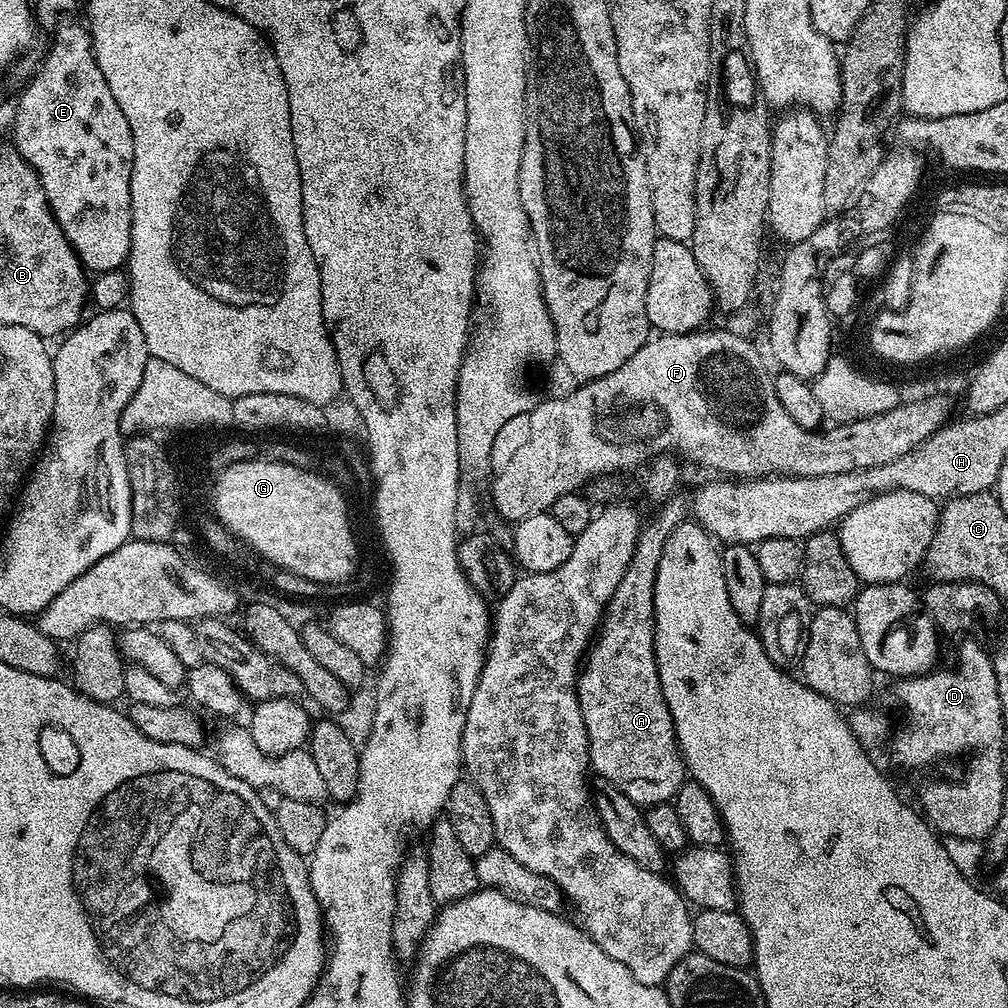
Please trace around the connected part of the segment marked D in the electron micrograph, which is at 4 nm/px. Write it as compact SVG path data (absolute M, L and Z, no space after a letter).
M968 640L960 648L960 661L957 662L956 668L937 667L935 670L924 673L923 676L906 676L895 681L896 700L900 703L900 708L904 711L904 725L900 729L893 731L890 736L890 745L892 744L892 756L904 768L928 768L935 760L948 760L951 756L960 756L963 752L972 752L972 757L968 760L968 769L964 772L961 780L956 780L951 784L948 780L936 780L933 784L928 784L920 792L920 804L922 815L937 833L947 833L949 836L958 838L970 838L971 840L983 841L993 830L1002 814L1002 798L1006 795L1004 788L1004 732L1006 725L1002 722L1002 706L998 702L998 682L994 674L992 657L989 649L984 649L976 640Z

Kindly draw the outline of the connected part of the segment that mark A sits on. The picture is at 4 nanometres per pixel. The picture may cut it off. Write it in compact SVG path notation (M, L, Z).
M675 494L669 498L653 511L656 513L649 520L647 518L641 523L633 557L609 600L603 620L600 621L599 631L582 661L580 674L576 677L576 693L582 718L586 722L591 771L641 806L669 803L675 797L676 791L686 783L686 769L684 759L680 756L680 743L676 741L676 727L666 706L666 698L662 694L658 678L654 654L656 615L652 598L658 562L662 558L666 542L672 538L673 532L683 525L680 523L690 516L689 501L683 500L681 496Z

